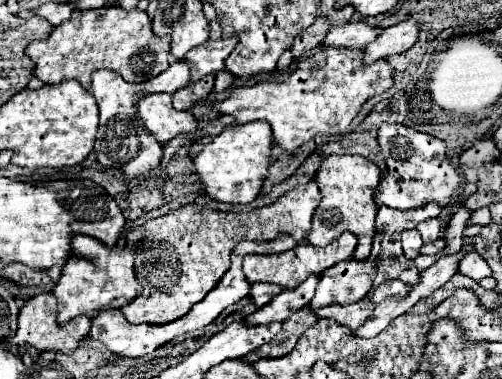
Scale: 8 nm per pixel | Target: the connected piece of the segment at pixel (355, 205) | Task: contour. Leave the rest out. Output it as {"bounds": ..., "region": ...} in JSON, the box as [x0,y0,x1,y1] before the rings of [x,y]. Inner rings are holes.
{"bounds":[308,156,380,260],"region":[[[330,156],[324,158],[324,162],[318,168],[316,184],[320,188],[322,200],[314,212],[314,222],[308,234],[308,242],[312,246],[326,246],[332,240],[336,240],[342,232],[352,232],[358,238],[358,248],[354,258],[366,260],[372,250],[372,240],[376,234],[374,218],[376,218],[376,204],[374,204],[374,192],[380,182],[380,168],[364,158],[364,156]]]}

